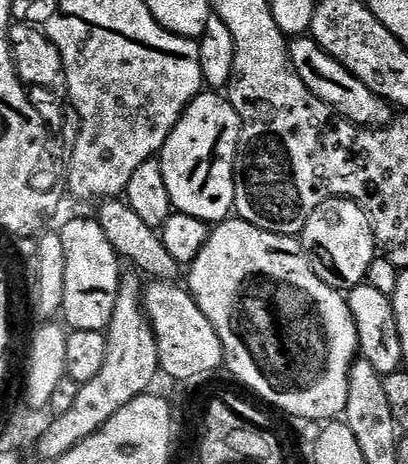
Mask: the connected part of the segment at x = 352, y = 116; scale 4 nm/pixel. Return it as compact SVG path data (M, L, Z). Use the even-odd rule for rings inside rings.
M309 35L299 36L289 41L290 61L292 66L304 78L304 82L330 108L333 108L339 116L350 120L354 124L367 126L385 126L392 119L391 105L380 97L368 90L356 74L352 74L340 62L336 62L328 53L318 45Z

